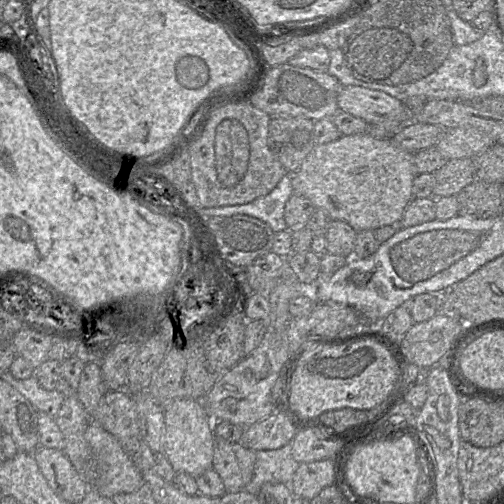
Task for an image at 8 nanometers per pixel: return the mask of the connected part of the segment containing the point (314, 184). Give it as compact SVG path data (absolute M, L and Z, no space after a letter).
M367 133L341 135L334 141L316 145L300 168L289 174L292 175L293 193L306 197L331 220L344 221L357 232L398 225L413 200L413 181L417 176L414 153L395 145L390 139L376 139Z

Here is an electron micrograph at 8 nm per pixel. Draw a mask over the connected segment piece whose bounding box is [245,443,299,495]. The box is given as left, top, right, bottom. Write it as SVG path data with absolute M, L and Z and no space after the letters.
M291 443L276 450L256 452L253 478L245 490L257 495L265 483L289 485L299 466L292 456Z

